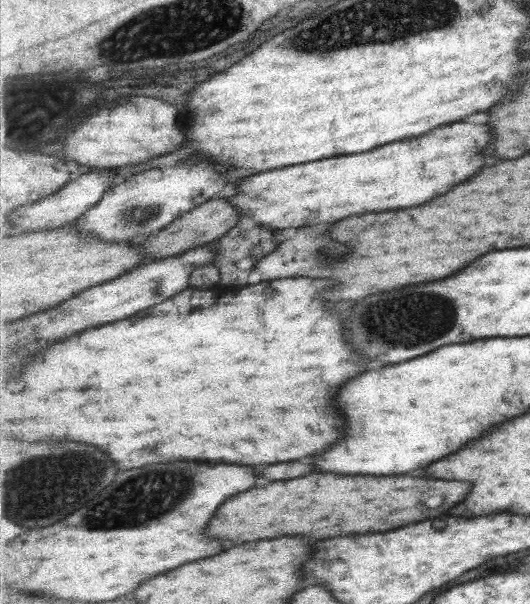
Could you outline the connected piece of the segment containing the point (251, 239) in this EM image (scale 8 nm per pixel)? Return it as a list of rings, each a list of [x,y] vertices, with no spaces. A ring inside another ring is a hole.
[[[242,217],[239,221],[239,225],[232,228],[224,237],[221,237],[216,243],[214,243],[214,249],[216,251],[216,259],[213,263],[221,271],[221,283],[224,285],[235,285],[239,283],[241,287],[248,286],[248,277],[252,273],[252,269],[260,259],[270,255],[274,252],[274,249],[278,247],[278,241],[276,241],[274,235],[272,235],[271,229],[254,223],[254,220],[250,220],[248,217]],[[242,259],[250,259],[250,263],[246,261],[246,267],[241,271],[238,269],[238,263]]]

